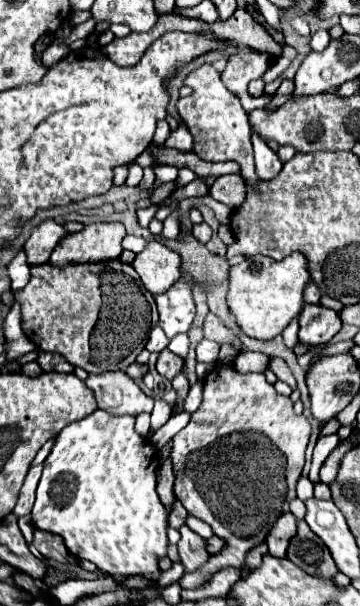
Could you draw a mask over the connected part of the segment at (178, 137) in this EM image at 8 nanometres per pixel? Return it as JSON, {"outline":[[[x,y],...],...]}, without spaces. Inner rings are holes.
{"outline":[[[178,122],[178,128],[170,132],[170,136],[166,138],[164,144],[160,144],[162,148],[174,148],[180,152],[192,152],[192,134],[188,132],[188,128],[184,128],[184,122]]]}

